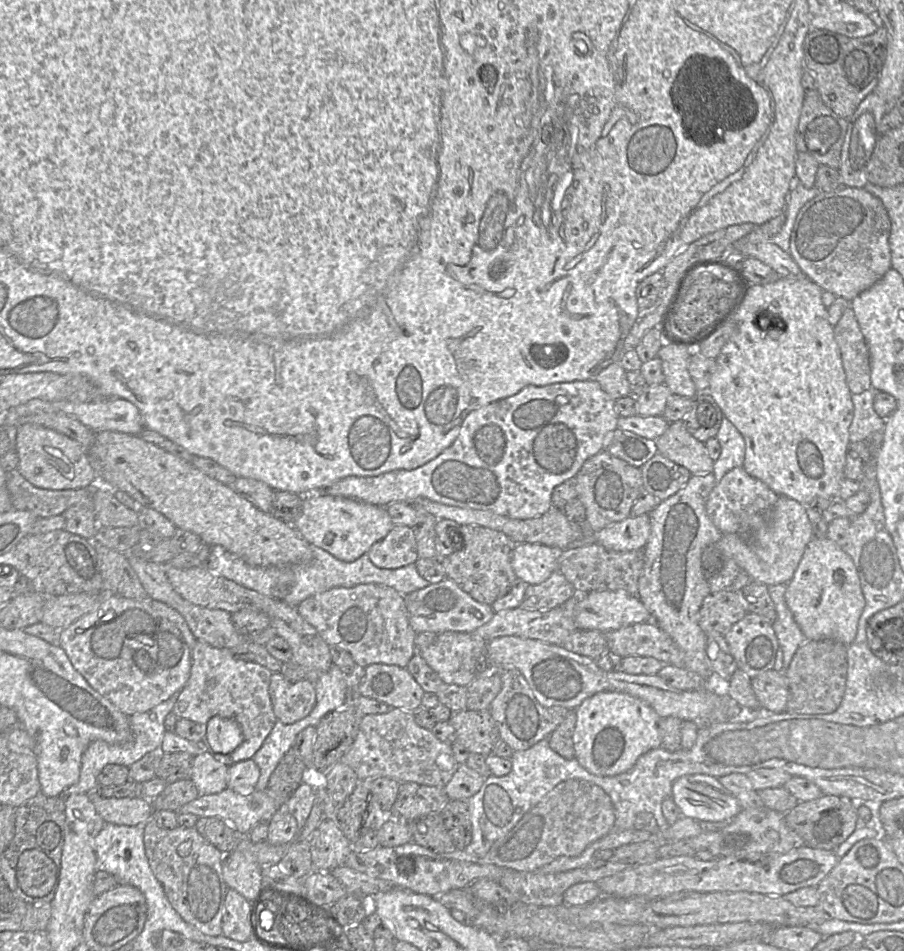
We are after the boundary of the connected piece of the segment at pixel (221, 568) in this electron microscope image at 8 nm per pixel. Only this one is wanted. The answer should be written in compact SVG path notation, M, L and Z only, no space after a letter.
M212 545L207 568L213 575L232 580L265 596L283 600L295 608L306 598L335 587L350 588L359 584L374 583L391 587L400 595L407 595L429 585L429 582L418 573L414 563L400 568L387 569L375 566L367 553L354 561L345 562L317 546L311 545L311 550L313 559L308 563L262 567L247 564L221 545Z

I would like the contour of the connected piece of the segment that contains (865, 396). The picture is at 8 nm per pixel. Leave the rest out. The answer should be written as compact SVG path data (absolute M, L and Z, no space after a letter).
M870 387L862 393L852 393L854 413L849 427L851 442L863 441L873 433L883 432L886 419L880 417L874 409L874 399L879 391Z

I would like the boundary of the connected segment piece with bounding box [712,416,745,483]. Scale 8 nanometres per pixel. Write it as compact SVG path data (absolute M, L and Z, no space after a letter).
M724 416L716 435L721 453L714 461L713 474L716 483L731 469L742 467L745 458L745 441L739 430Z

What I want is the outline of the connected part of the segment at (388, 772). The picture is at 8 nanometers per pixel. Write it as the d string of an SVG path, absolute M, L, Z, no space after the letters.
M392 708L384 714L364 715L353 745L340 761L355 771L358 780L388 777L399 783L414 782L442 788L460 765L451 744L439 740L431 730L419 726L413 713L400 708Z

